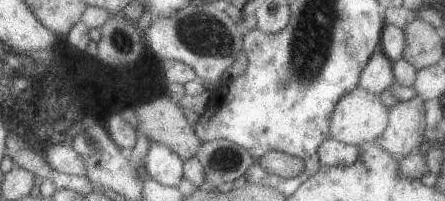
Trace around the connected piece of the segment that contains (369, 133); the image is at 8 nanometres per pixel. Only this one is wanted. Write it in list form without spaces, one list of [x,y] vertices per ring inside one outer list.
[[[354,88],[350,94],[342,98],[331,115],[330,134],[336,141],[346,145],[360,147],[365,143],[374,143],[374,140],[388,127],[388,108],[382,104],[379,94],[372,94],[364,88]]]

